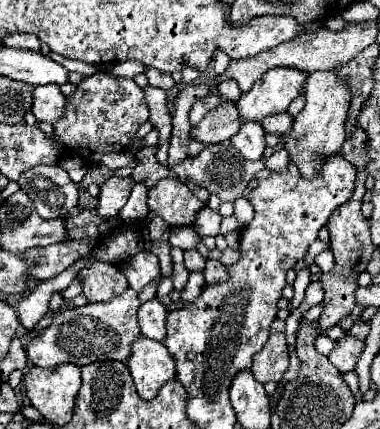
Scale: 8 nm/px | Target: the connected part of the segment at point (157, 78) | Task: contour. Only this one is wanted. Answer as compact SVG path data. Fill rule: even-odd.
M146 69L144 71L148 77L148 83L153 87L160 87L160 89L170 89L174 85L174 79L170 73L162 73L158 69Z

